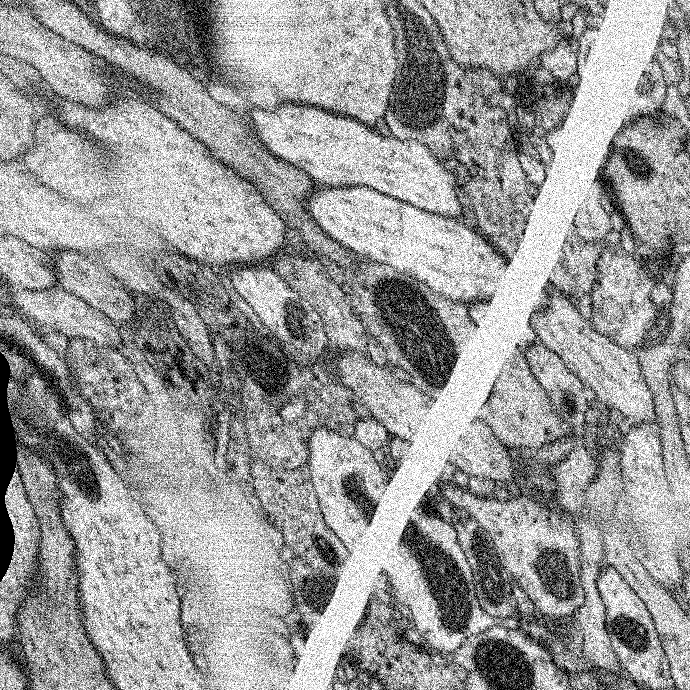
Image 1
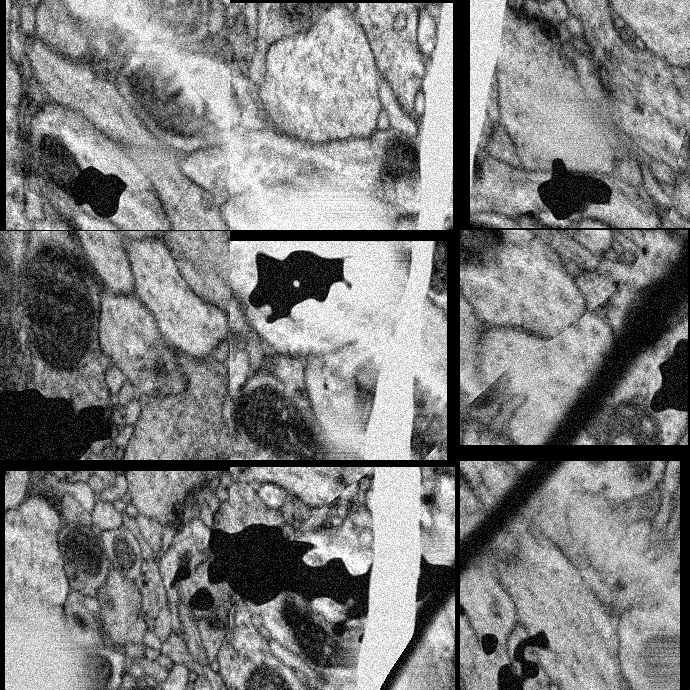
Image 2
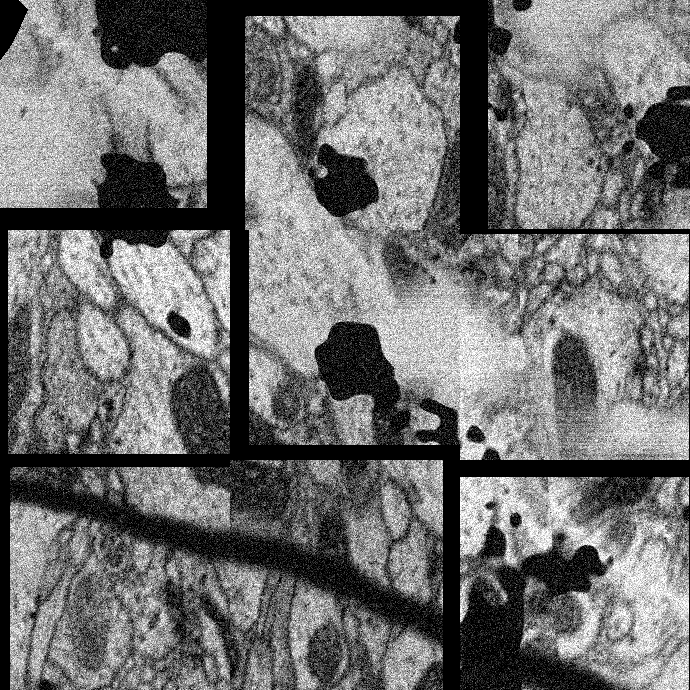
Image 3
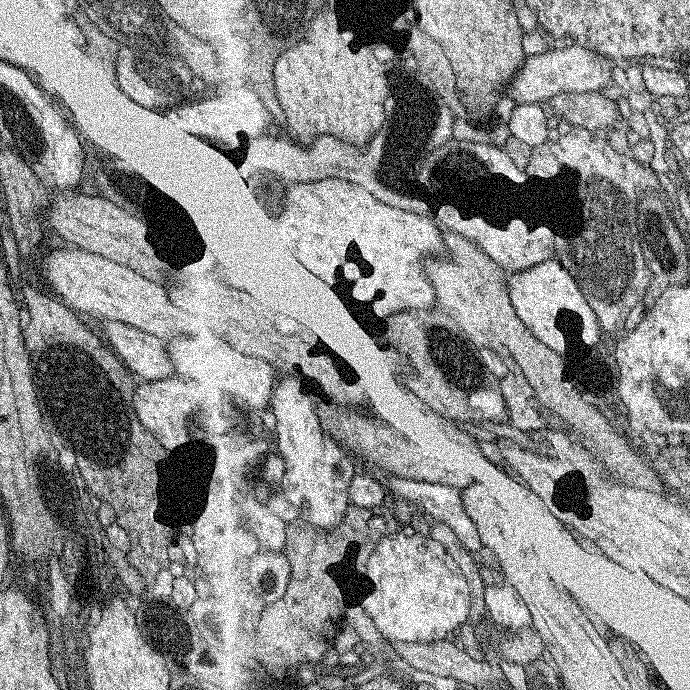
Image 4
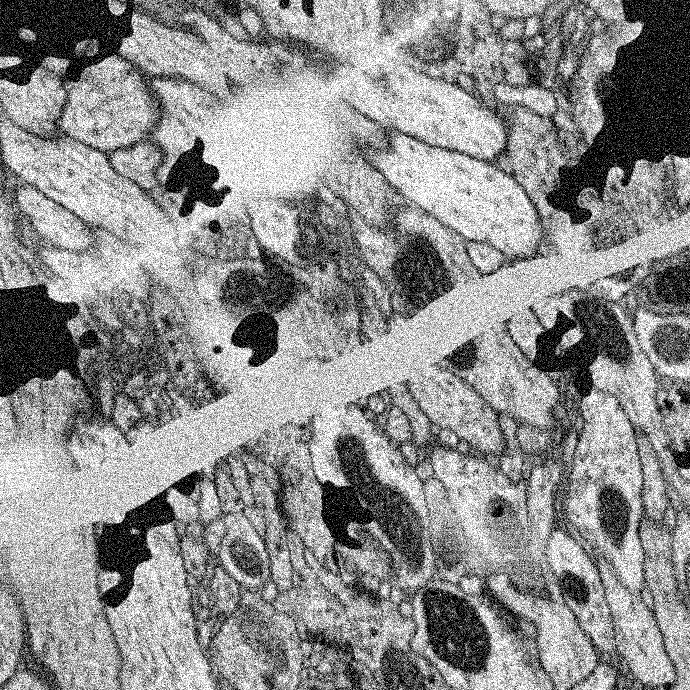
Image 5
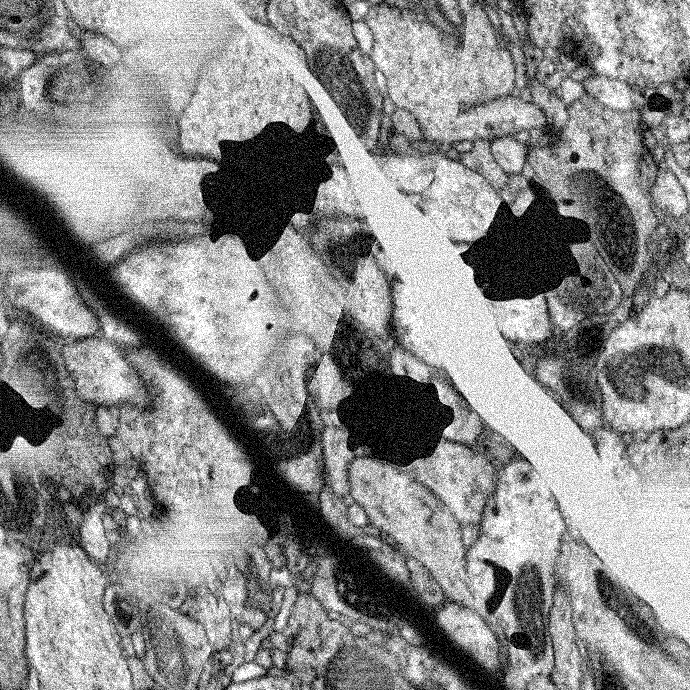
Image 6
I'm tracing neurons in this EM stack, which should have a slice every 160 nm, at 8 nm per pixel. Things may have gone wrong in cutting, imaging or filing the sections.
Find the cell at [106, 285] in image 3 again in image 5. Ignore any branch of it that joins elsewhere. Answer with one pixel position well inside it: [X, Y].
[56, 224]

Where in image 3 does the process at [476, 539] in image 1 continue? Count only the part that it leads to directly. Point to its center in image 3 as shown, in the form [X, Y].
[259, 686]

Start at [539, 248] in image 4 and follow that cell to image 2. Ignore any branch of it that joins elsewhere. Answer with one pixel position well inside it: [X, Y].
[500, 264]

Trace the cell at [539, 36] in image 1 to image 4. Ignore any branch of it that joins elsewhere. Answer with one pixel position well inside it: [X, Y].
[457, 2]

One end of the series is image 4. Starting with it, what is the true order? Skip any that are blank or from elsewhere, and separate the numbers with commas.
4, 2, 6, 3, 5, 1

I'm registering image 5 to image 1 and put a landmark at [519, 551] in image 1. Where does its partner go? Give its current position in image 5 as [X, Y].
[480, 501]

